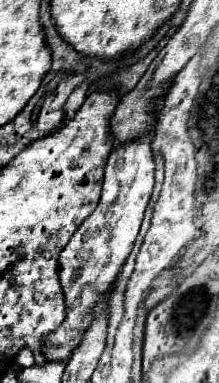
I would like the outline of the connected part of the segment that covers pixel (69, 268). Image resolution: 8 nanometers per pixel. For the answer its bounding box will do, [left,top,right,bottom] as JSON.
[41,133,155,363]

